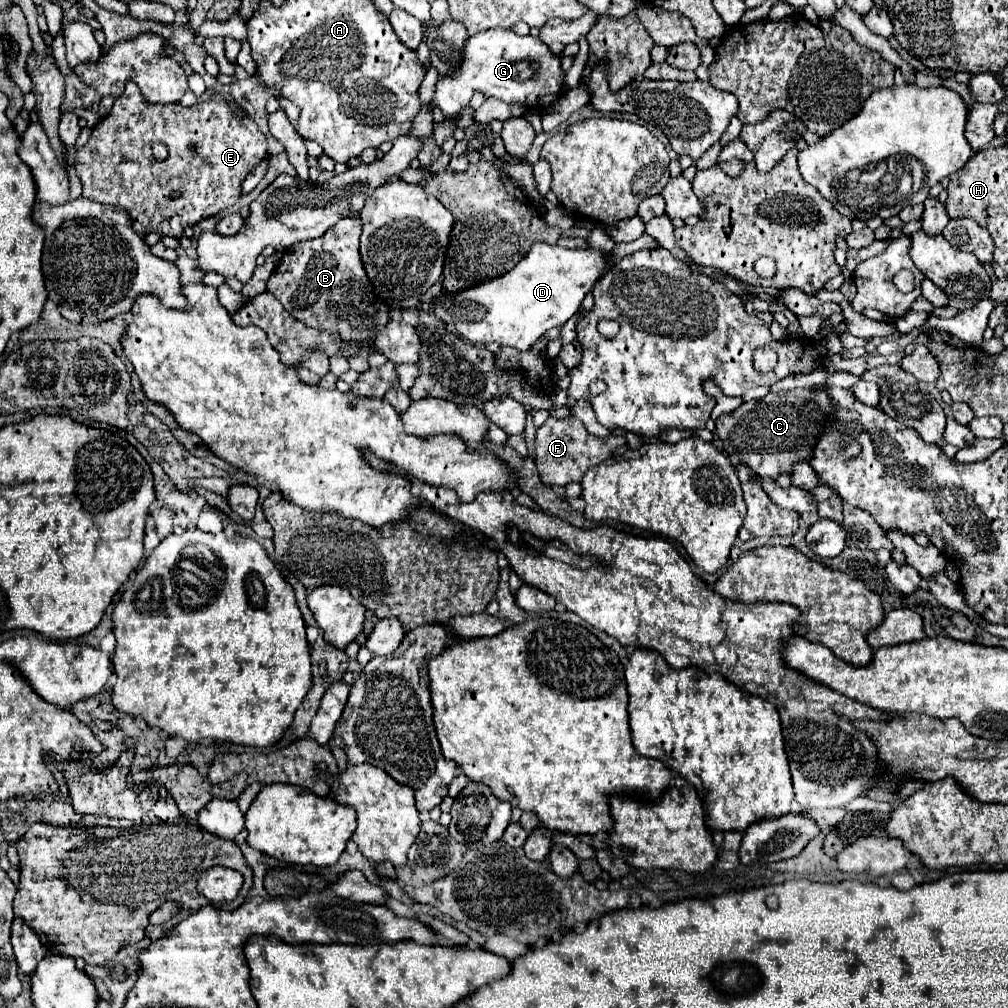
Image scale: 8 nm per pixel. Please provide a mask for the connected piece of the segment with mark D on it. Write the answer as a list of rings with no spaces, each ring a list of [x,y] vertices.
[[[536,242],[532,246],[532,250],[506,274],[486,280],[478,286],[460,290],[460,292],[446,292],[442,290],[442,294],[438,294],[436,298],[432,298],[432,312],[436,318],[440,318],[444,324],[456,324],[458,326],[458,336],[470,340],[470,342],[496,342],[500,346],[510,346],[516,350],[530,350],[532,344],[550,328],[554,326],[562,326],[564,322],[568,322],[578,306],[582,304],[584,296],[592,290],[594,282],[598,280],[598,276],[610,268],[608,264],[608,256],[596,248],[586,248],[586,250],[568,250],[562,246],[550,246],[546,242]]]

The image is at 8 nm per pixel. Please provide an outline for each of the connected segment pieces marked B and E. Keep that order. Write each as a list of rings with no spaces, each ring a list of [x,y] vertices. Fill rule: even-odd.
[[[342,218],[320,238],[302,240],[284,250],[266,292],[274,294],[284,310],[306,326],[328,330],[346,344],[368,344],[390,322],[388,304],[378,298],[360,256],[360,220]]]
[[[128,82],[124,94],[114,100],[112,112],[94,126],[88,144],[76,152],[74,168],[82,180],[84,198],[122,206],[132,216],[134,230],[140,236],[158,232],[180,238],[186,226],[194,226],[236,204],[244,176],[256,164],[260,164],[266,154],[266,136],[260,132],[256,122],[252,118],[234,114],[230,106],[220,100],[220,96],[190,108],[184,108],[182,104],[148,104],[140,96],[136,84]],[[154,142],[162,142],[168,148],[166,160],[154,158]]]

